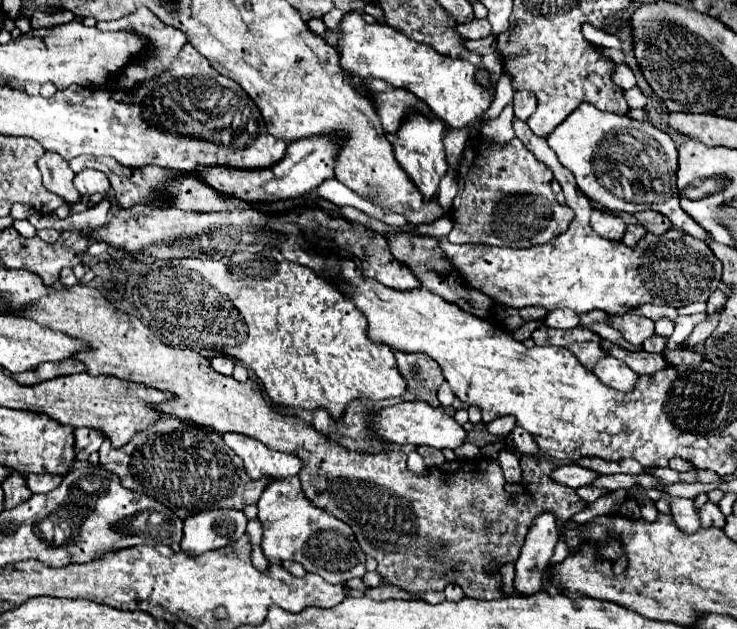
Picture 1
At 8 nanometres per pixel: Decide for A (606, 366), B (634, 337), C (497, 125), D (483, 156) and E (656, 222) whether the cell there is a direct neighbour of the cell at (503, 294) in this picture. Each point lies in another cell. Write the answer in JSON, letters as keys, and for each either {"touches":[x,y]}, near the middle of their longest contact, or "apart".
{"A":"apart","B":{"touches":[623,313]},"C":{"touches":[512,126]},"D":{"touches":[517,247]},"E":{"touches":[661,233]}}

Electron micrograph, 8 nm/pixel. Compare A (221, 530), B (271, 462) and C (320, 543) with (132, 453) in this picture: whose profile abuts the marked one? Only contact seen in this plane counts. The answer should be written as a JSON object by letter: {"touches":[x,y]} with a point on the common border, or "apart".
{"A":{"touches":[213,508]},"B":{"touches":[242,461]},"C":{"touches":[263,491]}}

